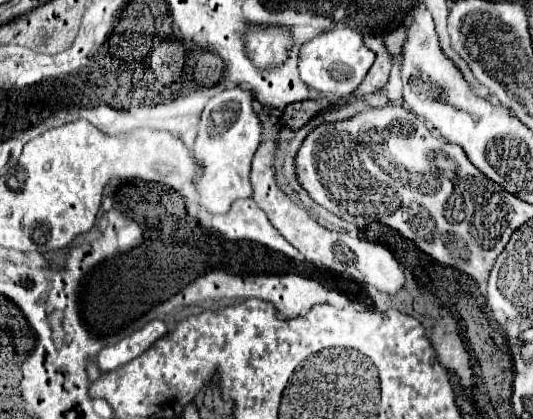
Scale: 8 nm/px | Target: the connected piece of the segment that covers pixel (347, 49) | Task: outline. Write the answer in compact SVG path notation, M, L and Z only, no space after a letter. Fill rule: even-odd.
M330 29L302 47L302 71L300 77L314 89L340 89L358 87L374 63L374 53L364 47L362 35L352 29Z

